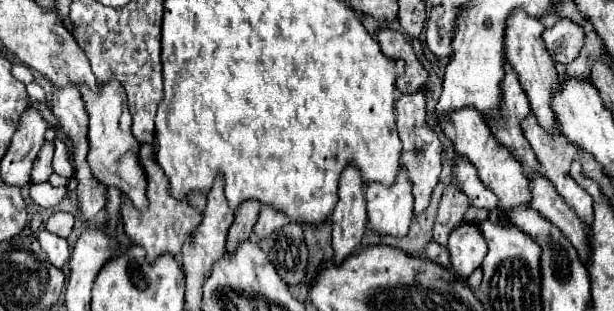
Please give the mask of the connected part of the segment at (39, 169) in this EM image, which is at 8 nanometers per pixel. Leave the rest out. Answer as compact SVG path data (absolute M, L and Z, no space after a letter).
M44 143L44 147L40 149L36 161L34 161L34 171L32 171L32 185L44 183L48 181L48 177L54 173L52 171L52 153L54 153L54 145L52 143Z

